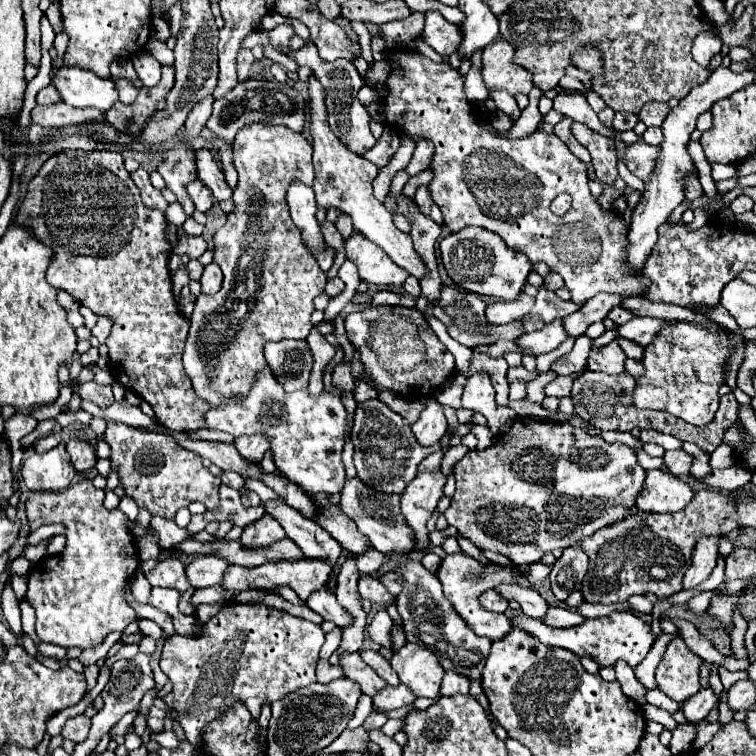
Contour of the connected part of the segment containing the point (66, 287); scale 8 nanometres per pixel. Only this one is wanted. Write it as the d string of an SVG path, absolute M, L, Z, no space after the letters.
M66 150L66 152L60 152L52 158L48 158L44 162L44 166L40 168L40 172L30 180L28 184L28 192L26 192L26 198L22 200L22 206L18 210L18 216L16 220L20 224L26 224L32 228L34 236L50 246L54 250L54 260L52 260L52 266L48 268L48 282L56 288L56 290L64 290L68 294L72 294L76 300L80 300L82 306L90 308L96 316L108 316L112 320L112 332L106 340L106 346L108 346L108 358L110 358L110 372L114 376L114 380L118 384L122 384L124 388L128 388L130 392L138 394L142 400L146 400L152 408L154 408L154 416L156 420L164 426L164 428L170 428L170 430L180 430L180 432L186 432L186 430L200 430L200 428L206 428L206 422L204 422L204 414L210 410L210 404L206 400L202 400L194 388L192 388L192 382L188 378L188 374L184 372L184 366L182 366L182 352L184 352L184 344L186 344L186 338L188 338L188 330L190 330L190 320L182 316L180 308L178 308L178 302L172 294L172 282L170 282L170 270L168 270L168 258L172 254L172 246L168 244L166 240L166 216L160 214L160 210L150 210L142 204L142 198L140 198L140 192L136 190L136 184L132 182L130 178L130 172L124 168L124 160L122 160L122 154L120 152L114 152L114 150L94 150L94 152L84 152L84 150Z

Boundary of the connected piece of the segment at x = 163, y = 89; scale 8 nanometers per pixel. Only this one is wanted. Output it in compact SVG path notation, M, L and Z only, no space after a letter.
M162 66L162 78L154 88L142 88L138 100L132 106L116 102L106 112L107 121L120 132L140 134L146 120L154 114L156 102L166 98L174 86L174 66Z

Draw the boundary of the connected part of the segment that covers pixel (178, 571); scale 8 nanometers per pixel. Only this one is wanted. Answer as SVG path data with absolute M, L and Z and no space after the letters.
M176 556L166 558L154 570L146 574L146 580L152 587L174 588L181 592L179 609L185 615L194 615L195 608L191 605L191 597L195 588L188 582L185 567Z

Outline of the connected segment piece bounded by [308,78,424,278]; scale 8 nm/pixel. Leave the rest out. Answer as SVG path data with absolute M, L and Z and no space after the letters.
M310 78L308 88L310 88L310 132L314 138L314 170L316 170L312 190L316 192L318 208L326 210L332 206L340 208L344 214L352 218L354 228L360 234L378 244L398 266L408 270L408 274L420 278L420 274L424 274L424 264L420 262L420 258L416 258L416 252L412 250L412 240L408 238L408 234L400 232L394 226L392 214L386 210L384 202L376 200L372 194L372 182L378 174L378 166L374 166L366 158L348 152L348 148L342 146L342 142L338 142L338 138L328 130L324 110L324 88L320 86L320 82L316 82L316 78Z

